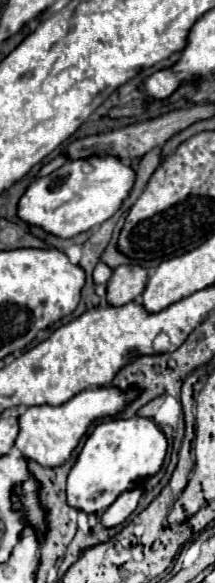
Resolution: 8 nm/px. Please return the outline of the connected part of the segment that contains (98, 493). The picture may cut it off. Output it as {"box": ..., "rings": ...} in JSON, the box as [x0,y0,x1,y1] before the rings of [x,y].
{"box":[67,418,167,514],"rings":[[[115,418],[101,422],[87,436],[67,478],[69,506],[95,514],[115,502],[115,498],[139,486],[145,478],[161,470],[167,454],[167,438],[151,418]]]}

